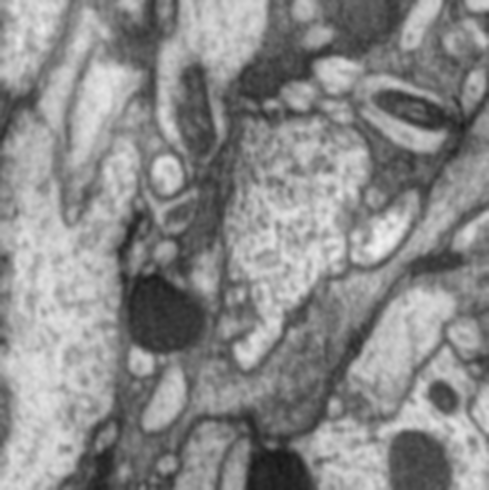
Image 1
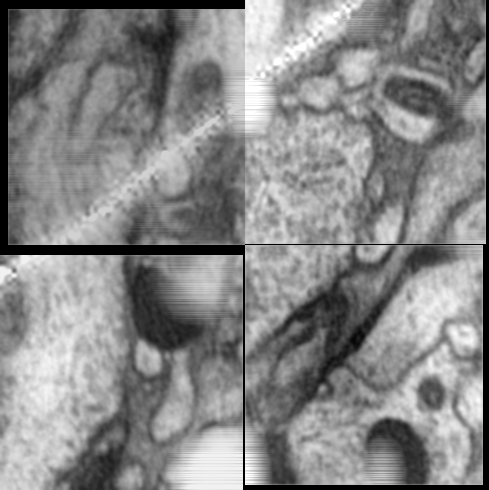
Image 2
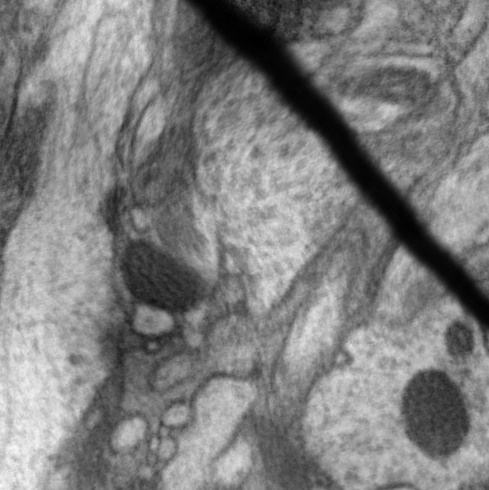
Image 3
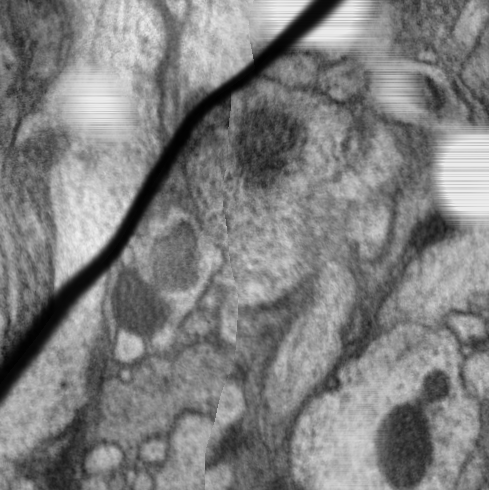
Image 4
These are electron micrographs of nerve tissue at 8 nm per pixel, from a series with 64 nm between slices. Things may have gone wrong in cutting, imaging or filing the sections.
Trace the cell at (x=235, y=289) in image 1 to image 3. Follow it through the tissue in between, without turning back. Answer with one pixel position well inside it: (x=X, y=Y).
(x=233, y=263)

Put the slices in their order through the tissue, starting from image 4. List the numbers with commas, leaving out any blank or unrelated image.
4, 3, 2, 1

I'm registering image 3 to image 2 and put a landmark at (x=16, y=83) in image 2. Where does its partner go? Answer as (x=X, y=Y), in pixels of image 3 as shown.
(x=23, y=62)

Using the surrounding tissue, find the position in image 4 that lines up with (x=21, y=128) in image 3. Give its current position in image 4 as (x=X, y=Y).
(x=21, y=158)

